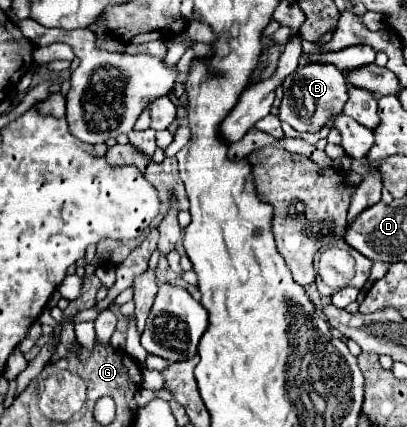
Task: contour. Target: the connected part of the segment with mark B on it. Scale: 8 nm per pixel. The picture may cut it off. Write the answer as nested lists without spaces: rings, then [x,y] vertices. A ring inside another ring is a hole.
[[[303,65],[293,75],[283,81],[283,101],[279,107],[279,119],[289,123],[299,133],[315,133],[325,125],[331,125],[331,119],[343,111],[347,103],[345,77],[333,65]]]

